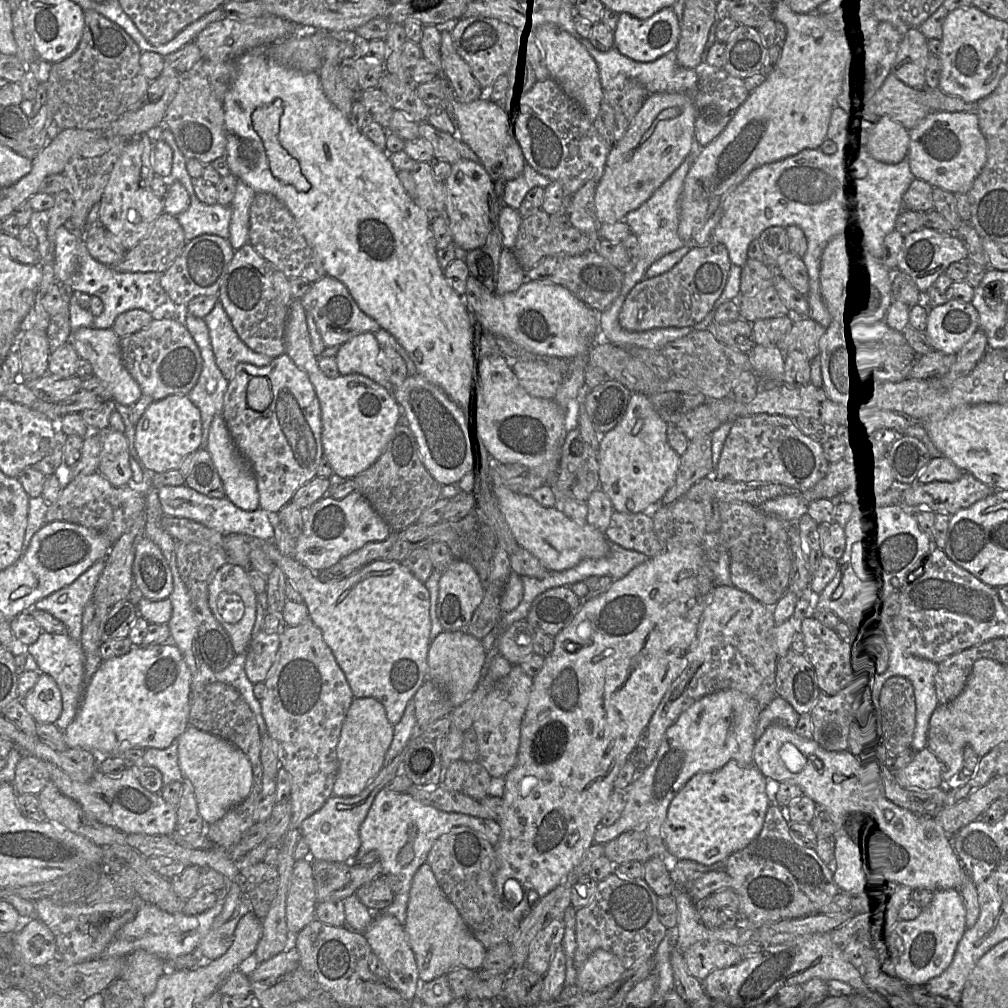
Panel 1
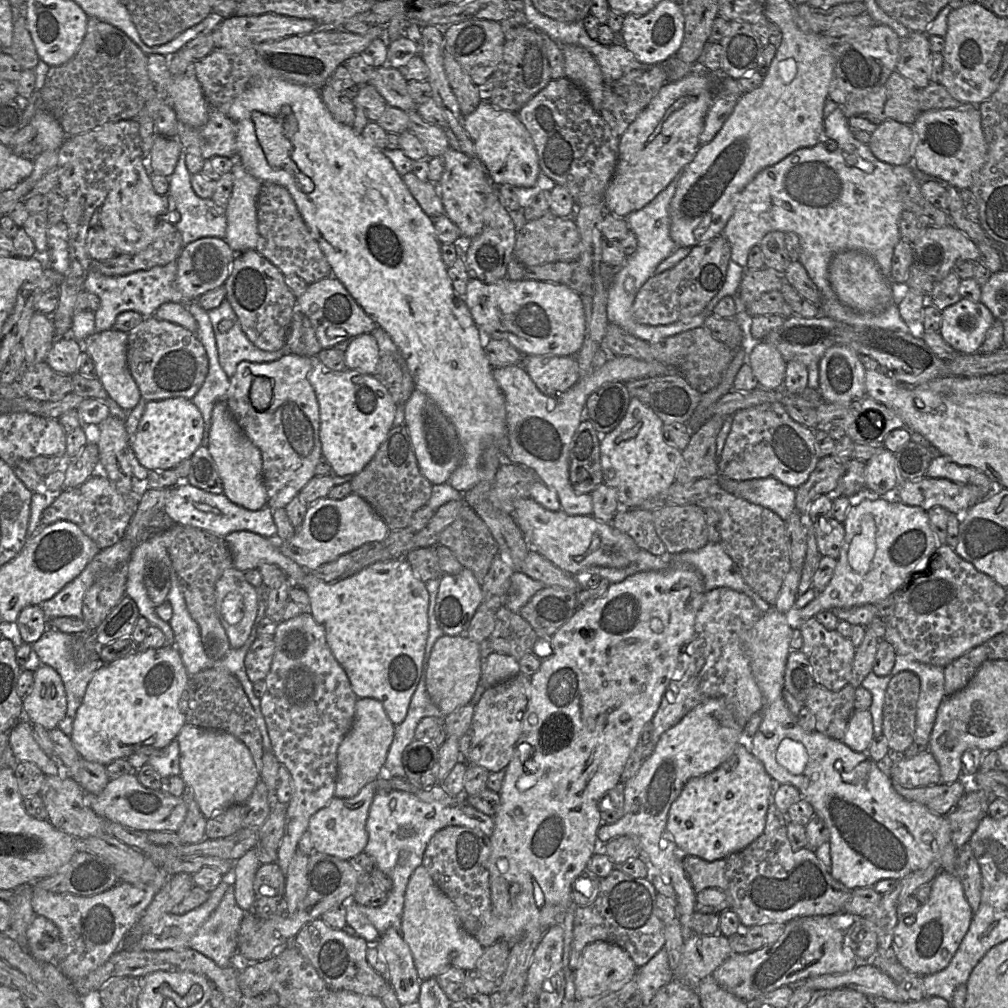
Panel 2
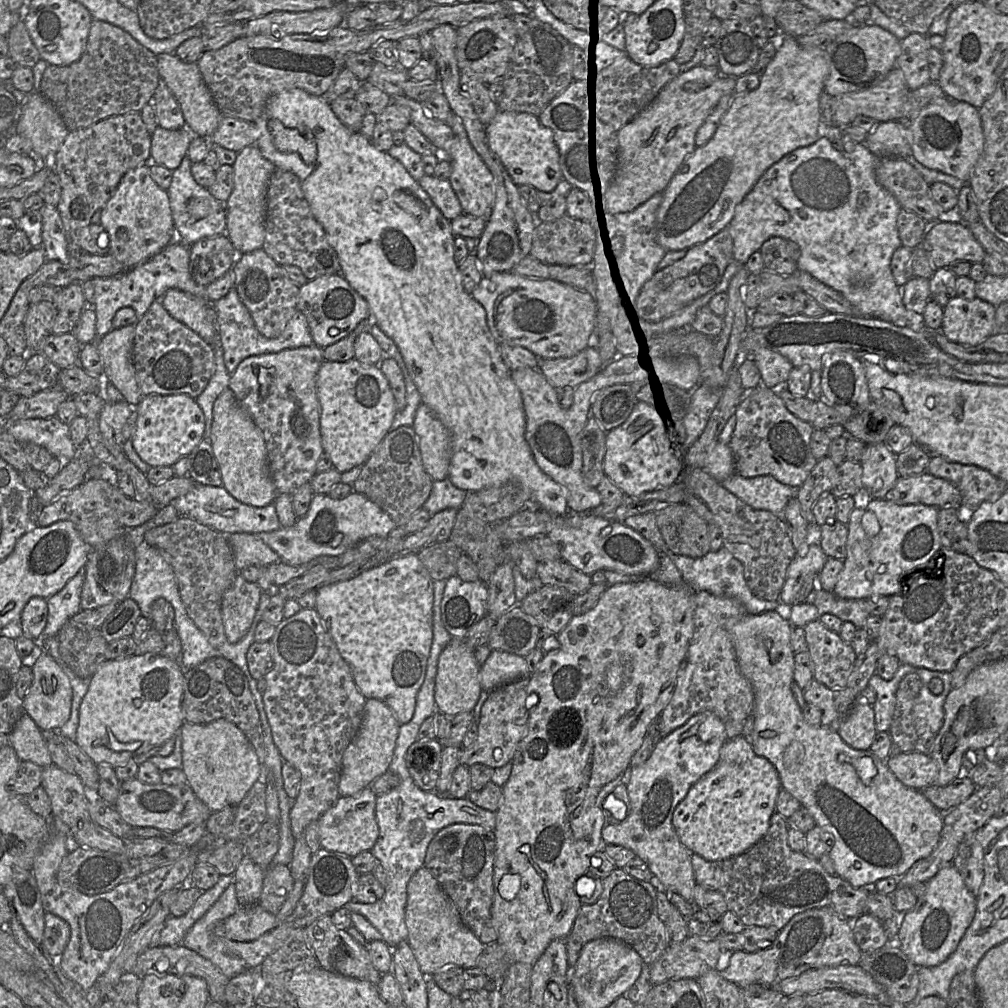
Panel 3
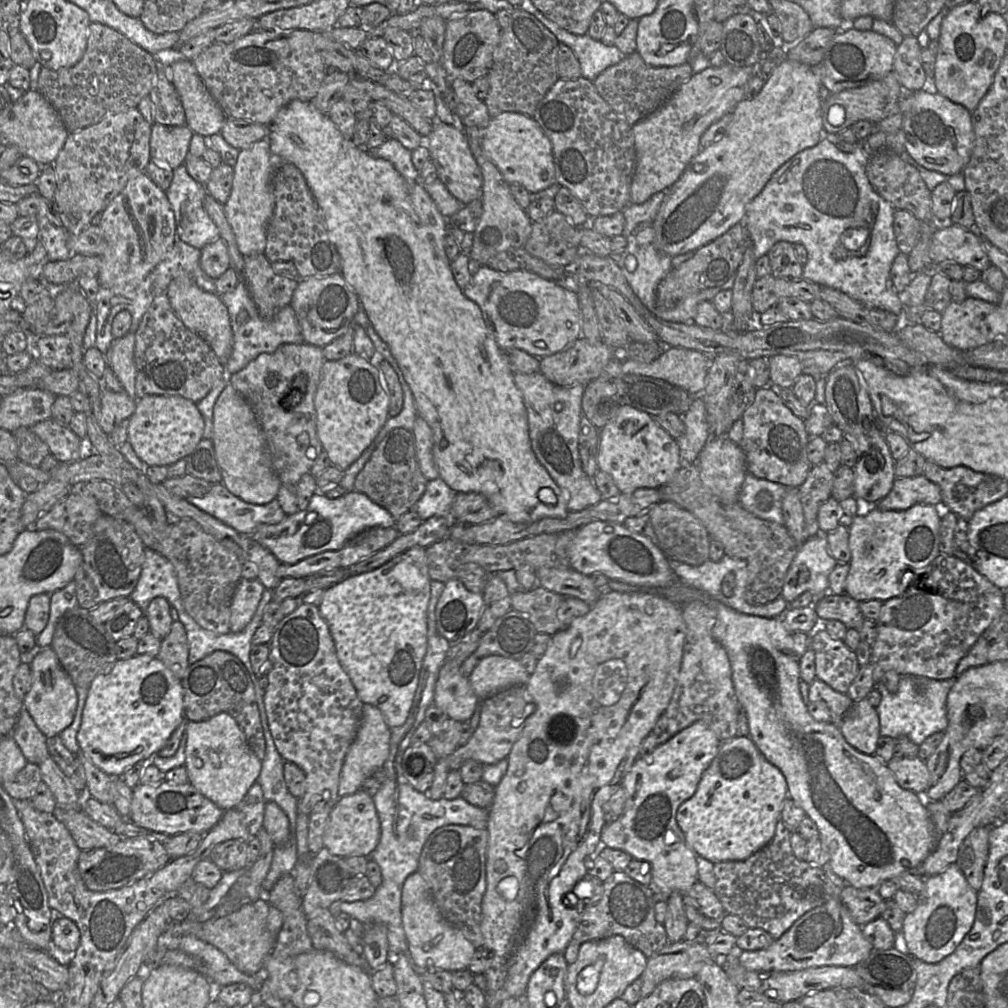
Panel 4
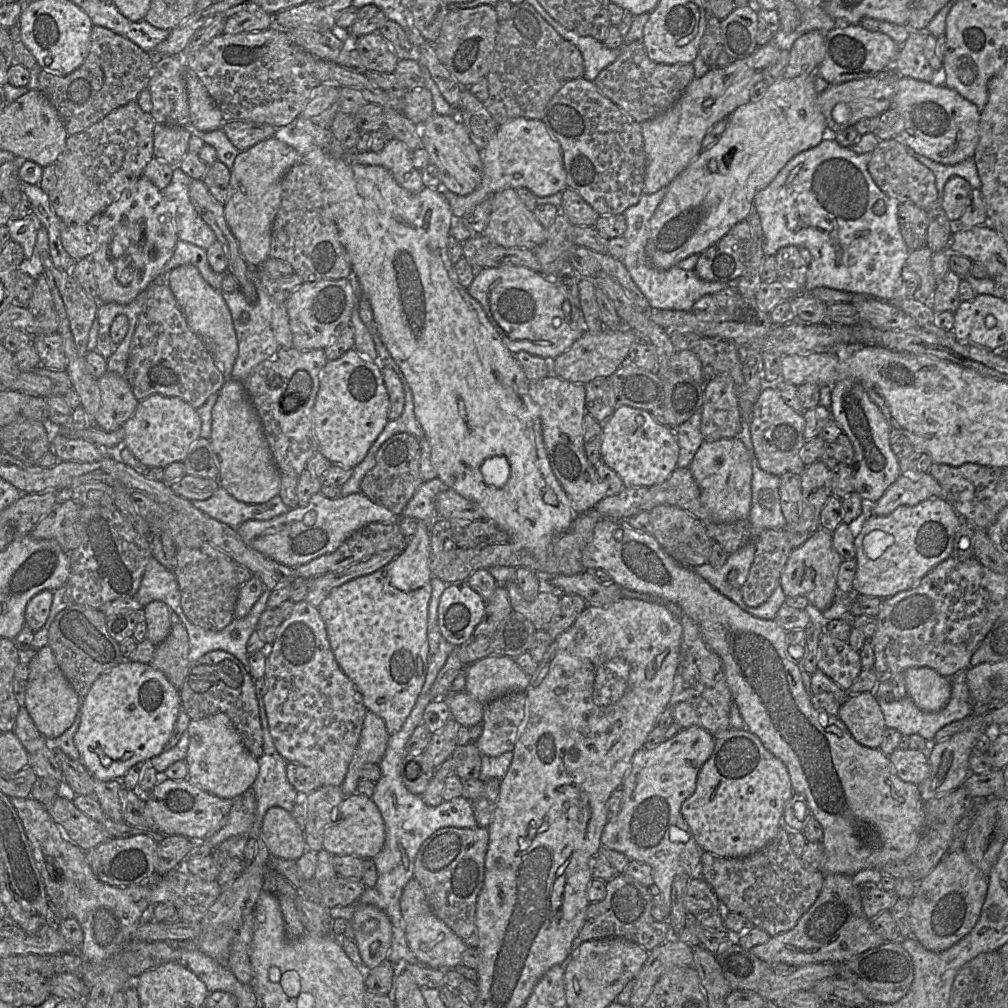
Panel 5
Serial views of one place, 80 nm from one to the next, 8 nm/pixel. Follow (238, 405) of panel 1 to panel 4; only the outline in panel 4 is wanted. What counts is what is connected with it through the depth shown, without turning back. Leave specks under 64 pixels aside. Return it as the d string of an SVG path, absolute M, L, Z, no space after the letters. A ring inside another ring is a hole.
M282 344L273 353L262 353L245 368L229 375L231 384L250 404L266 439L271 456L271 463L280 481L284 485L295 486L300 478L310 472L316 458L323 451L317 436L316 410L314 397L321 378L321 371L326 358L323 347L311 344ZM298 374L307 377L307 390L300 402L294 407L285 409L282 398L299 393L292 391L292 382ZM269 376L275 376L278 384L270 388L266 384Z

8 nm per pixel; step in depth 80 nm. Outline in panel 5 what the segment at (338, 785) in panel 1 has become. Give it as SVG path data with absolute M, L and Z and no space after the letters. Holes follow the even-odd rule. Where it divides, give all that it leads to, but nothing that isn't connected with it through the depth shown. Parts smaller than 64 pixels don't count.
M367 710L356 751L340 786L345 796L357 793L363 765L379 764L386 751L389 737L384 720Z

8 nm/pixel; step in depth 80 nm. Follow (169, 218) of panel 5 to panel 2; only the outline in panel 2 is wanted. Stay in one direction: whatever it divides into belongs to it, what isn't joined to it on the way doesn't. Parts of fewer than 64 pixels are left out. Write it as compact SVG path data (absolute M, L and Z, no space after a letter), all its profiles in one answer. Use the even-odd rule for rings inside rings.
M142 157L133 159L116 178L100 207L99 224L104 228L117 255L137 254L147 248L154 238L157 222L170 213L167 195L155 192L150 174L147 160Z

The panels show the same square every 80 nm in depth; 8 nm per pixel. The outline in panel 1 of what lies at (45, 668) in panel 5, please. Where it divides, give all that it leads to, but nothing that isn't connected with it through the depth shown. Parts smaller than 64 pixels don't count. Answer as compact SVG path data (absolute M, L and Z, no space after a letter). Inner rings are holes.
M40 673L34 687L22 700L22 704L36 723L52 724L62 712L60 689L51 676Z

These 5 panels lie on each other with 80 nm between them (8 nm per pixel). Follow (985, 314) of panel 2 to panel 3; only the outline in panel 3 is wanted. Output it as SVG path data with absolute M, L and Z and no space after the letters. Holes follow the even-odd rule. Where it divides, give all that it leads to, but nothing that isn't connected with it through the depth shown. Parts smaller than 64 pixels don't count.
M954 297L943 308L940 333L952 343L962 346L976 346L994 334L996 307L977 297L968 300Z

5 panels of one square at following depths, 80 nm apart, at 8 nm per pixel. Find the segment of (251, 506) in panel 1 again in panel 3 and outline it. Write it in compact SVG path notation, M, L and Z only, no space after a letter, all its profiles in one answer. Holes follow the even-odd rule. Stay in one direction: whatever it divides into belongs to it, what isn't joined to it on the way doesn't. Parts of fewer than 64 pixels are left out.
M229 388L214 402L209 442L219 465L222 486L231 496L253 507L274 503L278 492L270 476L263 433Z

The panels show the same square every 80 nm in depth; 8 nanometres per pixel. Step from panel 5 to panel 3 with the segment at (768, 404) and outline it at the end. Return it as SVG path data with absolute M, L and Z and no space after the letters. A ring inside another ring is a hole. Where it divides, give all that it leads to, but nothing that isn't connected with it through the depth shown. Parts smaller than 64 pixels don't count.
M764 385L747 392L735 415L736 425L728 444L734 455L735 472L745 478L773 476L797 490L818 462L810 448L815 430L811 423L792 414L778 392Z

